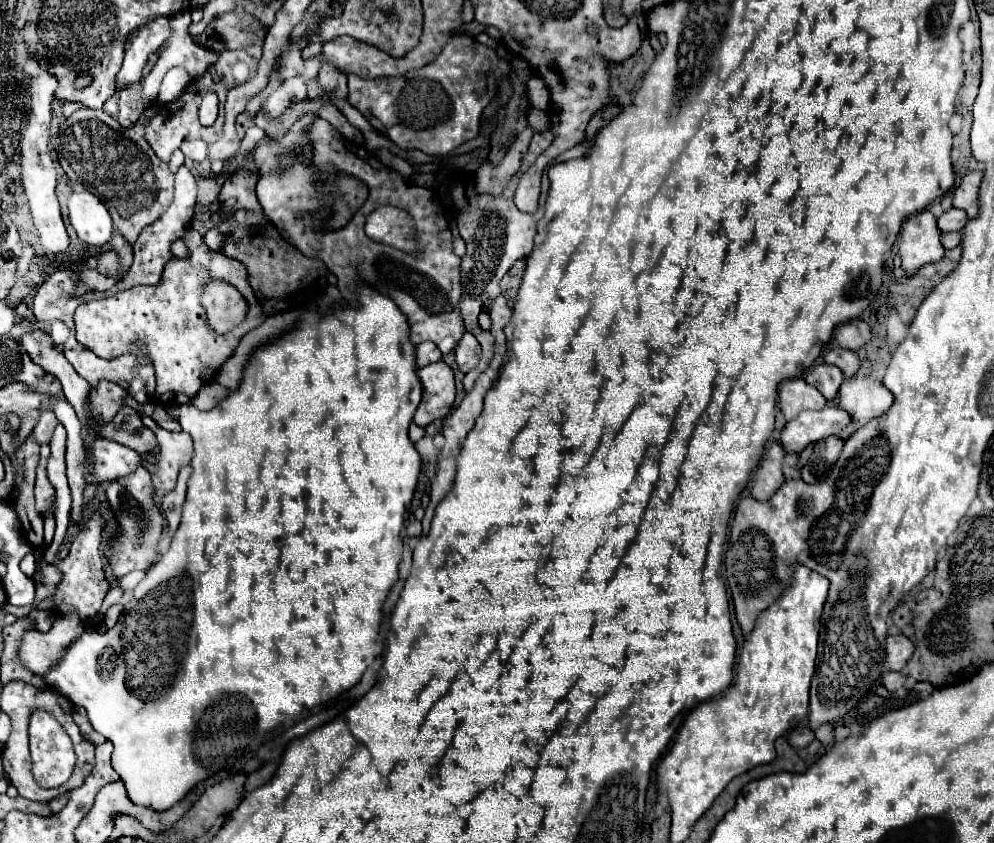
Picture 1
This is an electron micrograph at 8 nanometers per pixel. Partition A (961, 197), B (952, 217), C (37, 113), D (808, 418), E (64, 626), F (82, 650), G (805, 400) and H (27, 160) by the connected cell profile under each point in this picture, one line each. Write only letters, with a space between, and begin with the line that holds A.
A
B
C H
D
E
F
G

